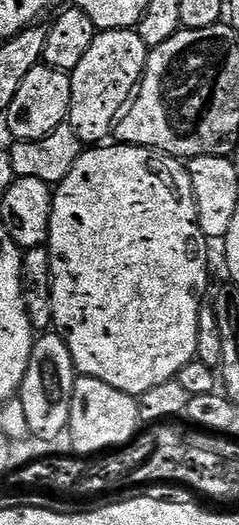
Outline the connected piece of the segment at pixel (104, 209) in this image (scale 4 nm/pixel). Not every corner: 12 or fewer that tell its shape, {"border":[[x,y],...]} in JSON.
{"border":[[100,144],[55,187],[52,320],[139,396],[197,357],[188,167]]}

